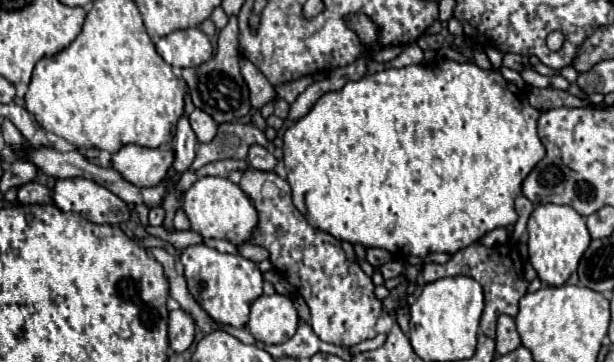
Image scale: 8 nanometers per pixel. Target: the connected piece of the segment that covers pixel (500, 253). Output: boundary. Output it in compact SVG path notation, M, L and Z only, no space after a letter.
M470 245L466 249L460 249L458 253L452 255L452 259L448 263L432 263L432 267L424 269L418 275L418 283L426 285L430 281L442 279L442 277L454 277L454 275L468 275L472 279L476 279L484 290L484 313L480 319L480 331L488 337L494 339L496 335L496 317L500 313L508 313L512 317L516 317L518 313L518 301L520 297L526 293L528 281L524 279L522 273L522 261L518 257L518 251L514 245L494 245L494 247L484 247L484 245Z

